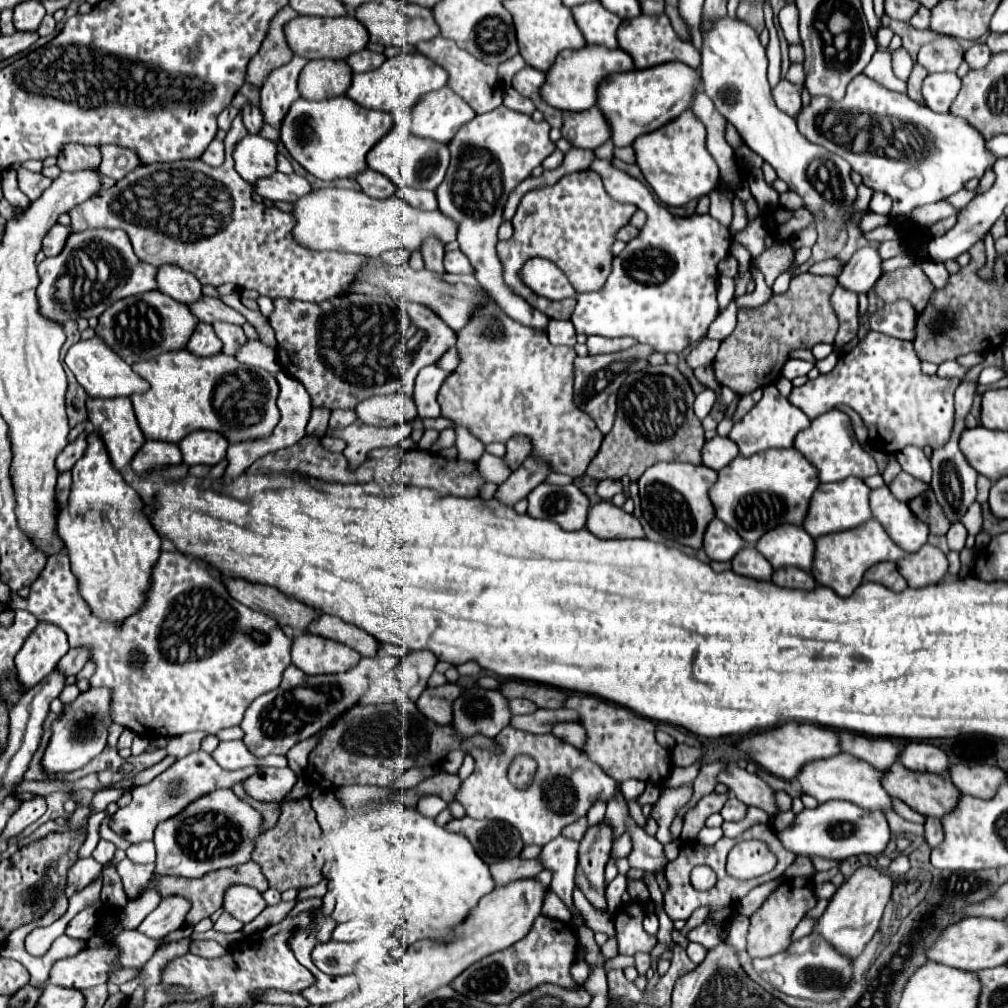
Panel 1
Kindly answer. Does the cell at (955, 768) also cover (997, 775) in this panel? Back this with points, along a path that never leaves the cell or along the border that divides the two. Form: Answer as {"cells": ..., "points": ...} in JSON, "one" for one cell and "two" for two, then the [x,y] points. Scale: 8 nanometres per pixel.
{"cells":"one","points":[[976,773]]}

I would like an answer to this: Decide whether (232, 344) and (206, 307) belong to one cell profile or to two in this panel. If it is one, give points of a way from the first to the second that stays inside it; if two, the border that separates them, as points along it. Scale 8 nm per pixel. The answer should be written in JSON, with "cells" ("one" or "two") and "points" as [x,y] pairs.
{"cells":"two","points":[[211,325],[215,322],[221,321],[226,323],[233,323],[234,325],[239,325],[240,327],[242,327]]}

